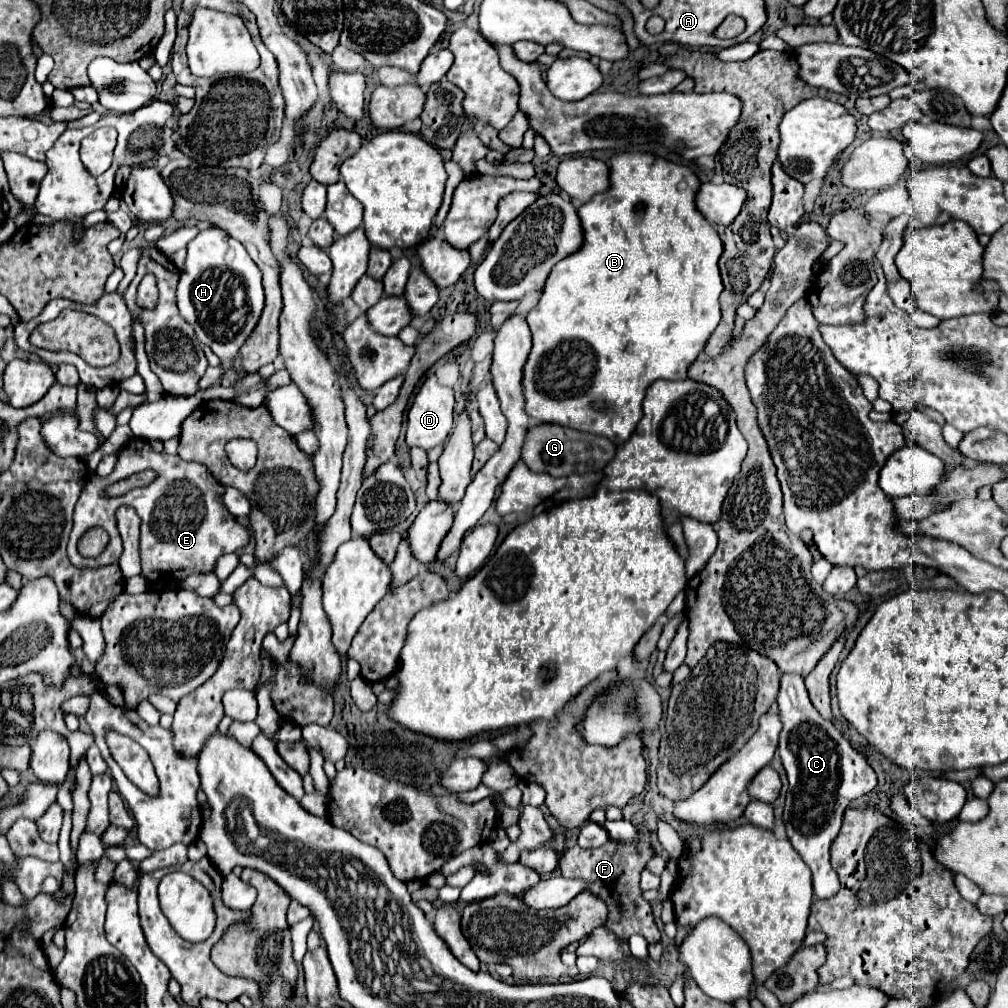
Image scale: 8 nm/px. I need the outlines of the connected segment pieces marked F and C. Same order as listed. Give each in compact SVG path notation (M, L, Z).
M641 823L637 825L637 833L639 833L637 841L609 839L599 849L577 849L577 845L569 847L559 859L559 869L567 879L583 879L587 883L587 891L607 903L609 917L603 927L607 927L609 931L615 931L619 939L627 941L631 935L639 933L647 939L647 943L659 943L661 935L653 921L651 905L643 899L641 887L639 887L639 875L645 863L655 855L653 843L651 843L651 831L645 823Z
M781 675L777 705L779 719L783 723L779 733L779 753L789 779L783 811L787 839L813 873L815 897L833 897L839 891L839 879L829 863L829 847L839 833L847 805L853 799L871 793L877 785L877 775L867 759L863 759L863 755L859 755L841 735L841 731L815 711L801 675Z

